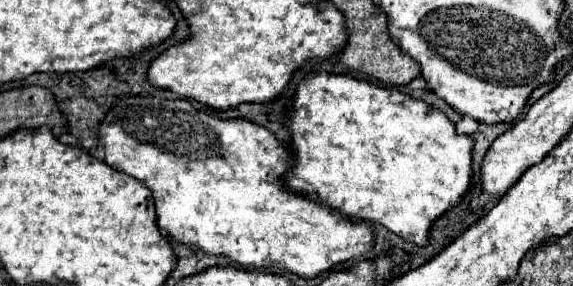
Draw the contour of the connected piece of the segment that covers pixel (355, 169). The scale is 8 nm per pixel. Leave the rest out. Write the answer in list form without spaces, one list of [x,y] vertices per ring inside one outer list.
[[[313,72],[297,88],[289,130],[293,136],[295,166],[285,174],[285,186],[349,218],[381,224],[417,246],[429,244],[431,224],[461,204],[471,186],[473,138],[457,134],[455,122],[439,108],[415,100],[397,88],[383,88],[341,74]]]

